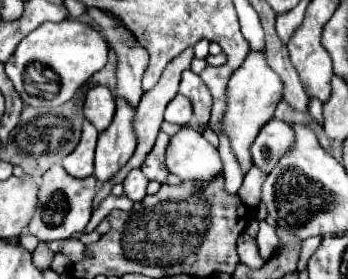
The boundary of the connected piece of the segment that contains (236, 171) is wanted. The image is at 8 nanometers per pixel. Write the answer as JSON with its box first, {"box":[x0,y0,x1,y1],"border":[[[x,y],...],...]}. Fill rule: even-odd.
{"box":[218,133,244,193],"border":[[[218,133],[218,139],[220,139],[220,145],[218,145],[218,151],[220,151],[220,157],[224,161],[224,177],[226,177],[226,191],[228,193],[236,193],[242,185],[242,179],[244,179],[244,173],[242,173],[242,167],[240,163],[236,161],[236,155],[234,151],[230,149],[230,141],[226,137],[226,133]]]}

